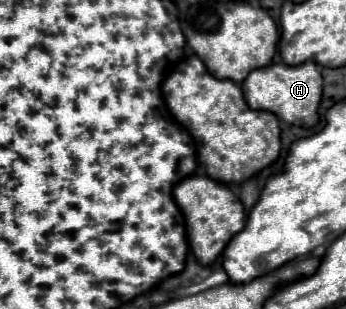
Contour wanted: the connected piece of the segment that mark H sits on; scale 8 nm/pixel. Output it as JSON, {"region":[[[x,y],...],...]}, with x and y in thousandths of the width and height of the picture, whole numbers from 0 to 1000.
{"region":[[[887,197],[858,217],[835,210],[772,210],[760,223],[737,223],[702,262],[708,327],[725,353],[777,359],[835,405],[905,411],[922,398],[922,333],[934,307],[934,249],[905,197]]]}

